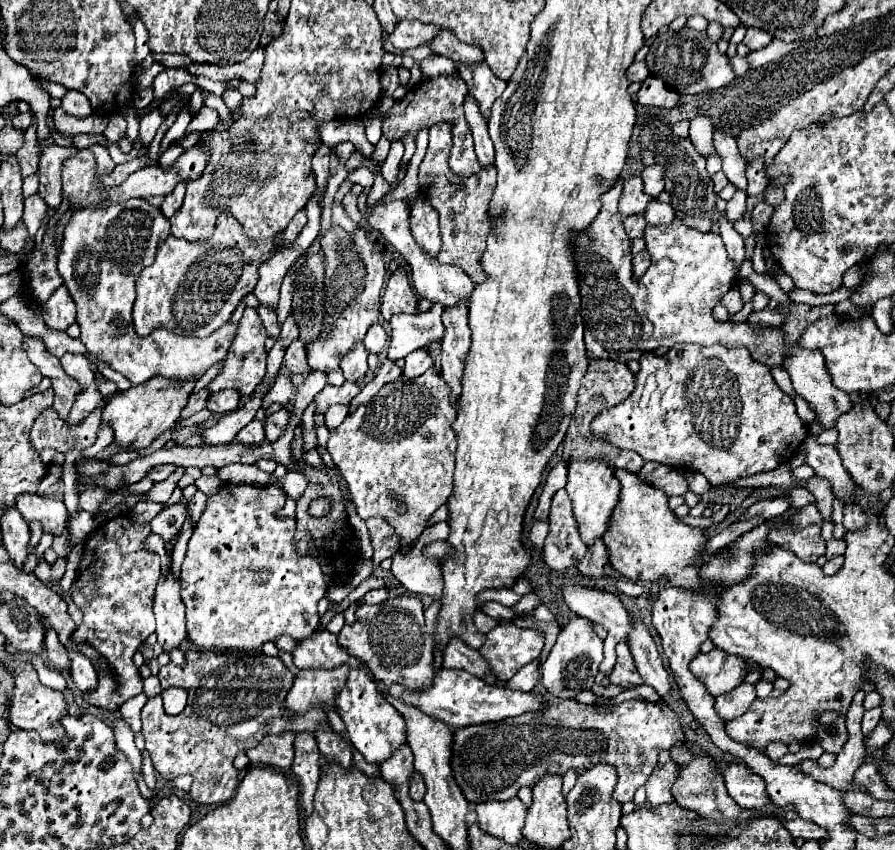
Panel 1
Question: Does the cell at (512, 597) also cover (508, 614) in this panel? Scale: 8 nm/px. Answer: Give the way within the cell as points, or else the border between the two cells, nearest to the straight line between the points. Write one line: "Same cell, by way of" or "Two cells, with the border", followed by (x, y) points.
Two cells, with the border (481, 605), (488, 601), (496, 601), (504, 606), (515, 608)

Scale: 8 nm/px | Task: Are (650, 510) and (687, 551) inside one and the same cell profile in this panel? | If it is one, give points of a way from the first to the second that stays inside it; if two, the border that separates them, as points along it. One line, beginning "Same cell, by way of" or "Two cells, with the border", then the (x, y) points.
Same cell, by way of (662, 538)

